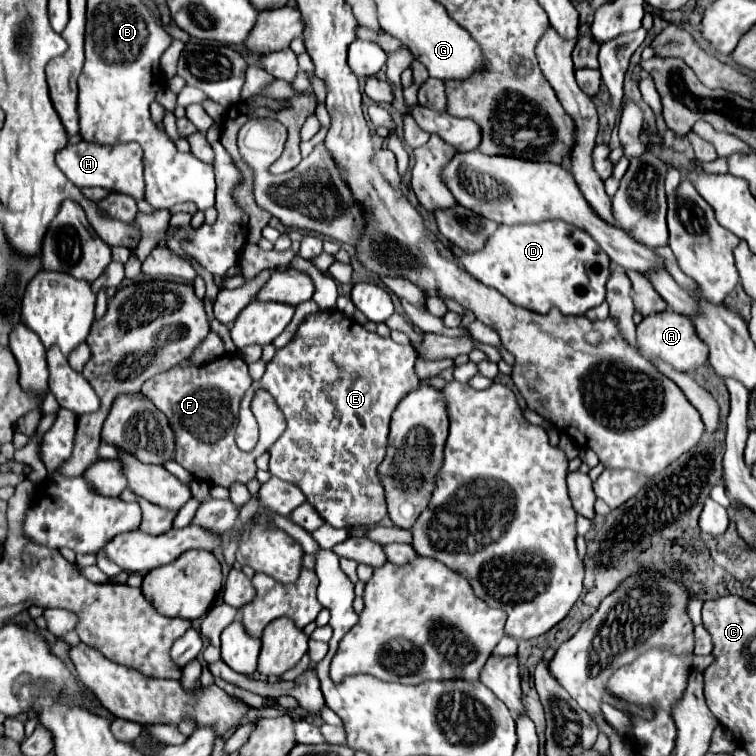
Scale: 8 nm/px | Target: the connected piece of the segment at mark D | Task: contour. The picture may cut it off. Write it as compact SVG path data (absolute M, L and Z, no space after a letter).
M544 221L534 225L510 225L510 227L500 225L482 251L470 253L462 251L456 245L450 245L450 249L464 263L466 271L470 271L472 277L476 277L488 287L498 289L504 297L508 297L510 303L542 315L548 313L552 307L558 307L558 311L564 315L584 315L588 309L600 305L606 295L606 281L610 277L608 255L586 231L568 225L564 221Z

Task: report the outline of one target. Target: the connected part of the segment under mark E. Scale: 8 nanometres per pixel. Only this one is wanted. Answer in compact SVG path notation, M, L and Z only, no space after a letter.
M328 309L306 315L292 341L278 349L274 359L266 365L264 377L254 381L244 393L235 431L236 444L244 451L251 451L256 446L259 432L256 419L250 411L250 401L256 389L270 391L286 417L286 431L268 449L270 473L298 485L304 491L308 503L332 527L378 525L386 515L386 499L376 469L386 455L392 411L410 391L420 385L414 365L416 355L412 345L398 345L390 337L370 333L340 311Z

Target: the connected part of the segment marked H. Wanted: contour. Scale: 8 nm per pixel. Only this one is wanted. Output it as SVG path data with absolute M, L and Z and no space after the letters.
M92 141L68 143L56 153L56 165L60 171L80 189L84 187L104 187L110 191L126 193L134 199L144 197L144 175L142 175L142 149L136 143L126 145L100 145Z

